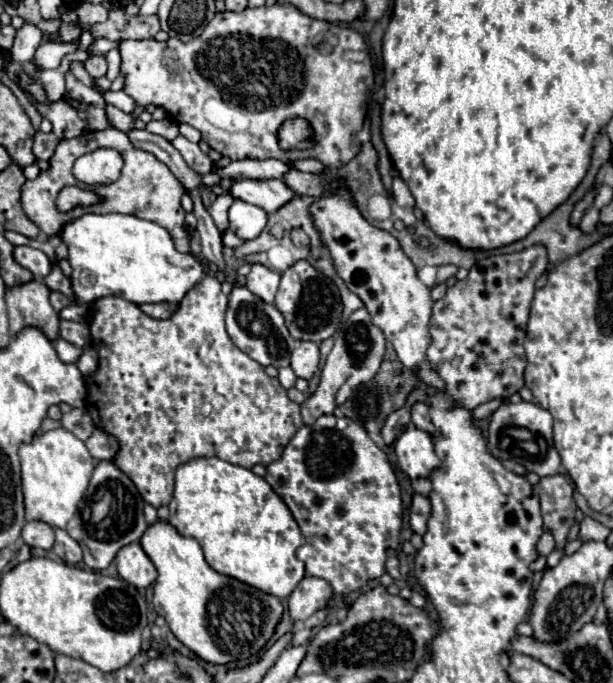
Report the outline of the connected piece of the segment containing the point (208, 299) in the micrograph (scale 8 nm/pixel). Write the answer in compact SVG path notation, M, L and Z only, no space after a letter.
M204 276L168 320L150 318L136 304L118 296L100 298L94 308L90 334L100 360L98 370L86 376L86 410L100 430L118 440L114 464L136 484L146 504L154 508L170 504L174 472L190 458L216 456L244 468L260 462L268 466L282 456L288 440L304 426L300 406L288 398L278 378L266 376L264 368L228 338L224 324L228 298L222 294L216 276Z

